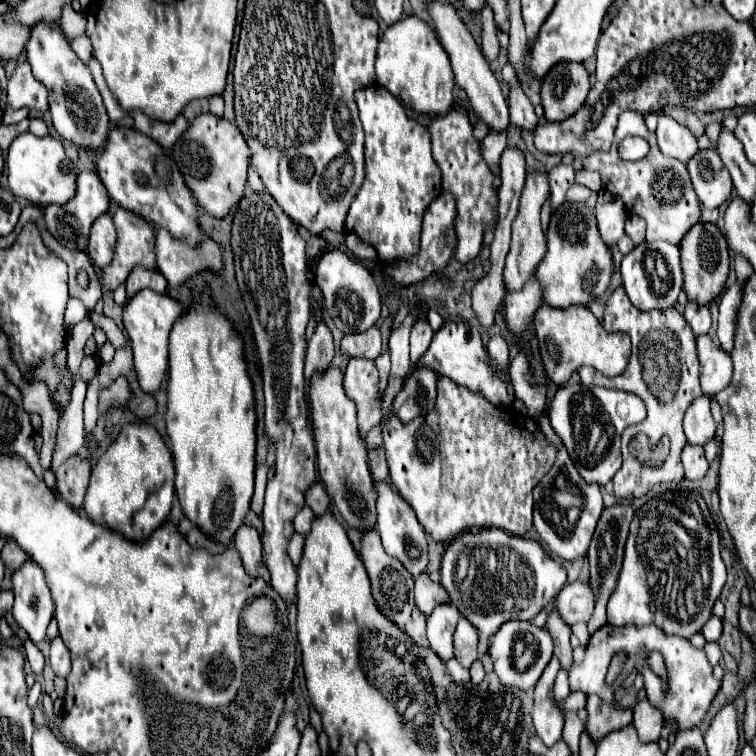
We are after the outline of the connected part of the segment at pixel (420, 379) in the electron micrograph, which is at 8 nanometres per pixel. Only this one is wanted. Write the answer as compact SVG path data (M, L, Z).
M427 367L411 369L403 379L401 391L395 395L391 403L391 411L403 423L407 423L415 417L423 417L425 413L429 413L435 405L435 395L435 373L431 373L431 369Z

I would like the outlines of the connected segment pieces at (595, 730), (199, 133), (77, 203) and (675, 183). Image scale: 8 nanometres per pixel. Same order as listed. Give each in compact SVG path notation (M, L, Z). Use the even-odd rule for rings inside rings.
M595 695L587 697L585 709L587 709L585 731L589 733L589 737L595 743L601 741L607 733L623 729L623 727L631 725L631 721L633 721L633 711L631 709L617 709L615 705L603 703Z
M211 113L195 117L189 129L175 143L173 157L185 177L185 183L197 197L199 207L203 207L209 215L223 219L243 199L251 149L235 123Z
M81 171L77 177L77 195L65 205L47 205L45 207L45 221L49 231L57 241L61 241L69 249L85 249L89 241L89 229L93 221L109 211L109 193L101 183L95 171Z
M625 111L619 115L619 123L615 129L615 139L609 151L597 151L583 159L583 167L587 171L599 171L603 187L615 195L619 195L627 207L629 213L639 215L647 223L647 241L663 239L673 245L679 245L683 235L701 219L699 201L693 191L693 185L689 181L687 167L681 161L665 157L657 147L655 133L649 133L643 121L643 115ZM623 135L639 135L649 141L649 153L647 157L639 161L623 161L617 153L617 145L623 139Z

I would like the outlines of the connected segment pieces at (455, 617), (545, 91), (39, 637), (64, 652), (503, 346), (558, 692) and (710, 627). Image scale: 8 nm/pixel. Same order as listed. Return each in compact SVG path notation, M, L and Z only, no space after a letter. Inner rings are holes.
M451 603L439 605L427 617L427 639L431 651L437 653L441 661L449 661L453 657L453 633L457 621L459 621L459 611Z
M559 63L541 83L541 105L547 121L563 121L587 99L589 73L581 63Z
M29 559L21 569L13 573L13 593L15 621L31 637L33 643L43 641L47 625L53 619L53 597L45 575L39 565L35 565L35 561Z
M55 637L51 641L51 667L53 667L55 675L59 675L59 677L67 677L69 671L71 671L69 649L65 647L61 637Z
M493 335L487 343L487 351L491 355L491 359L499 365L509 365L509 347L507 347L507 341L501 337L501 335Z
M561 669L555 679L555 699L565 701L567 695L569 695L569 679L567 679L567 671Z
M713 615L713 617L707 621L707 625L703 627L701 633L705 635L707 641L717 641L717 639L721 637L721 633L723 633L723 621Z

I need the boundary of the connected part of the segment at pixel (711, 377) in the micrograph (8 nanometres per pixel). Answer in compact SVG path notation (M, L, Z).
M703 335L697 339L697 355L699 355L699 367L701 367L699 369L701 389L711 397L729 385L729 379L733 373L731 355L721 347L717 347L709 335Z

